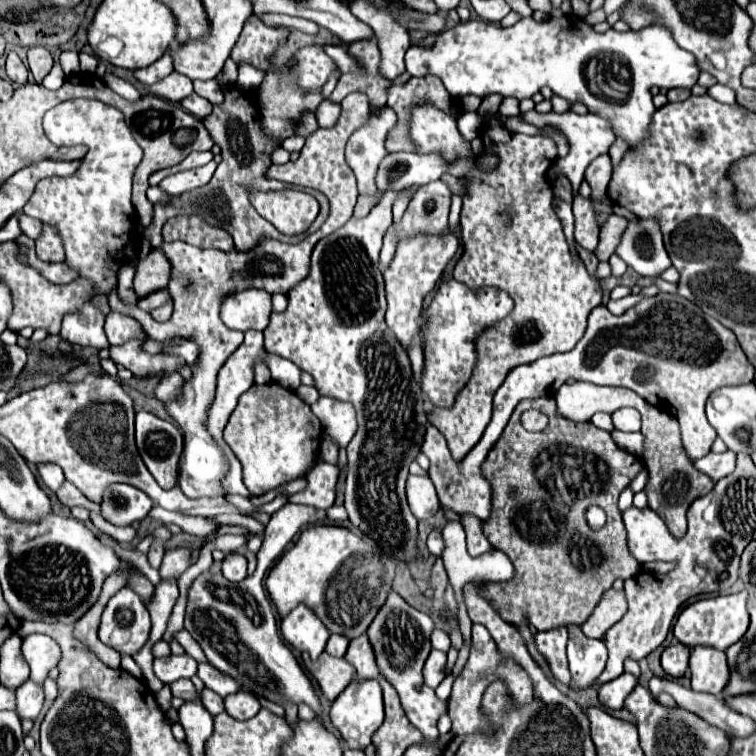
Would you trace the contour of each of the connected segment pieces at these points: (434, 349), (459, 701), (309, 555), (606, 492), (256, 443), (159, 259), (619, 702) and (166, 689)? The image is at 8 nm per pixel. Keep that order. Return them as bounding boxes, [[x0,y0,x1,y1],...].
[[420,279,514,407],[448,625,534,735],[266,525,396,639],[480,397,642,631],[224,383,322,495],[134,249,172,297],[598,673,638,711],[154,685,174,723]]

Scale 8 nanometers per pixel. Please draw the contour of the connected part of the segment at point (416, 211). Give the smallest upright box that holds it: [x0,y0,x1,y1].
[396,181,452,241]

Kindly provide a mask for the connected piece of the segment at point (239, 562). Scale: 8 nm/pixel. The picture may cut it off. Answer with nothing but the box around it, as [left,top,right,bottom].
[222,553,246,581]

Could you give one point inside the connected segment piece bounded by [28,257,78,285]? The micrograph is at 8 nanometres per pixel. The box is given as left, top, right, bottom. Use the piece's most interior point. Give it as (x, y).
(61, 272)

